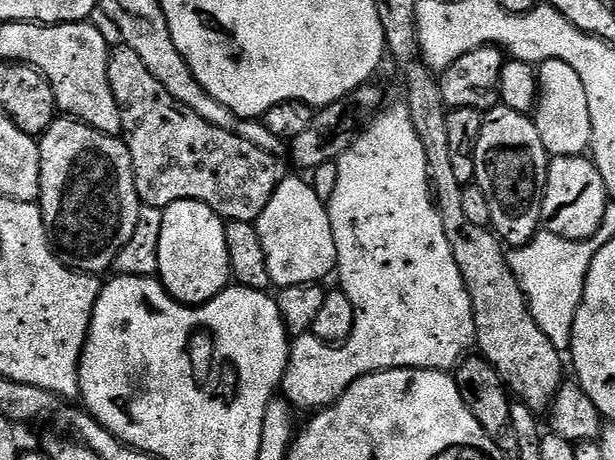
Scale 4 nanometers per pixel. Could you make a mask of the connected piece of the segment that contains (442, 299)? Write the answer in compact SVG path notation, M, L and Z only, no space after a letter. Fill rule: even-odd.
M407 107L388 108L368 125L370 128L366 132L364 129L358 135L354 144L336 161L335 194L331 194L327 207L335 238L337 276L341 279L339 288L355 306L355 326L345 343L336 346L322 344L307 334L294 337L280 391L297 410L328 408L356 380L376 372L391 372L395 368L456 369L475 344L477 332L472 298L456 265L455 255L448 244L449 236L431 191L423 142L416 133Z

